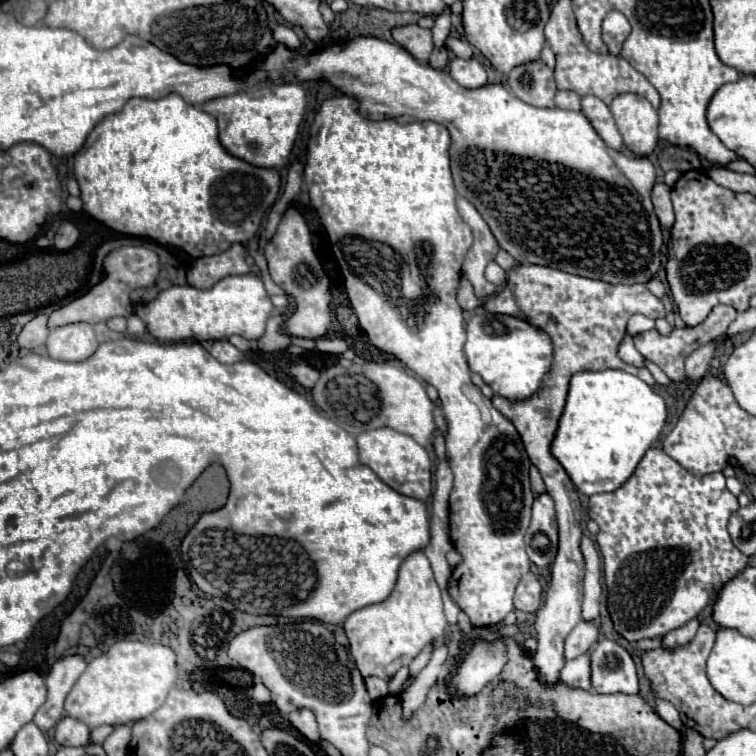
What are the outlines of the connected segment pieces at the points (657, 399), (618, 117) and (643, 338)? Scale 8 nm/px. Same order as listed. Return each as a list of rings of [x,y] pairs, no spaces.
[[[603,370],[603,372],[579,372],[571,378],[567,404],[559,420],[557,436],[553,440],[553,456],[571,476],[575,488],[587,496],[599,492],[617,490],[637,468],[645,452],[657,442],[663,426],[667,422],[665,398],[641,378],[621,372],[621,370]]]
[[[619,94],[611,102],[617,128],[629,150],[649,156],[657,146],[657,110],[647,98],[637,94]]]
[[[719,304],[717,308],[713,308],[713,312],[707,316],[705,322],[701,322],[701,324],[697,324],[693,328],[689,328],[689,326],[685,326],[685,328],[673,328],[671,334],[667,334],[667,336],[659,334],[653,328],[653,330],[647,330],[647,332],[641,332],[641,334],[633,336],[633,342],[635,342],[635,348],[643,354],[643,358],[655,362],[671,378],[671,382],[683,382],[683,380],[687,380],[687,376],[685,376],[685,358],[693,352],[693,346],[699,348],[701,344],[707,344],[709,340],[721,336],[725,332],[725,328],[733,322],[735,314],[737,312],[733,308]]]

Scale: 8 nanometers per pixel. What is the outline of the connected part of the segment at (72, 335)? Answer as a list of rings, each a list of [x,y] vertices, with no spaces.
[[[67,324],[49,332],[47,338],[47,354],[53,360],[65,362],[81,362],[87,360],[99,342],[95,338],[95,330],[91,324]]]

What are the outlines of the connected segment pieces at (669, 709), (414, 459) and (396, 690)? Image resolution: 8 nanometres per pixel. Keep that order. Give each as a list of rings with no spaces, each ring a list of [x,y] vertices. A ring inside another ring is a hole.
[[[655,700],[657,704],[655,704],[655,712],[667,722],[667,724],[671,724],[673,728],[677,728],[677,730],[681,730],[683,728],[683,724],[681,724],[681,718],[679,718],[679,712],[675,710],[675,706],[671,704],[671,702],[665,702],[665,700]]]
[[[377,428],[357,436],[359,460],[369,466],[385,484],[393,490],[413,496],[417,500],[427,500],[431,494],[431,460],[421,444],[417,444],[411,436],[395,432],[391,428]]]
[[[402,667],[389,681],[389,693],[398,695],[402,691],[402,686],[409,676],[409,670],[407,667]]]

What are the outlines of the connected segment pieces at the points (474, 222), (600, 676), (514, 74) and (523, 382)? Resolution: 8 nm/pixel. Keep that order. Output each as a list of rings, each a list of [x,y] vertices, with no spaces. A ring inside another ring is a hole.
[[[457,198],[457,210],[459,210],[461,218],[471,226],[473,238],[475,238],[475,242],[463,262],[463,276],[473,284],[477,298],[487,298],[497,292],[497,286],[485,280],[483,270],[489,262],[495,260],[499,244],[497,244],[495,236],[491,234],[487,222],[481,218],[481,214],[475,210],[475,206],[469,200]]]
[[[599,640],[591,650],[591,684],[599,694],[637,694],[639,680],[631,654],[613,640]]]
[[[533,60],[521,66],[515,66],[509,72],[507,84],[519,100],[531,106],[539,106],[539,108],[555,106],[553,98],[557,90],[555,90],[553,70],[541,60]]]
[[[477,314],[467,324],[465,354],[471,372],[481,374],[495,394],[515,402],[531,398],[541,388],[545,374],[551,370],[553,344],[549,334],[523,318],[505,314]]]

